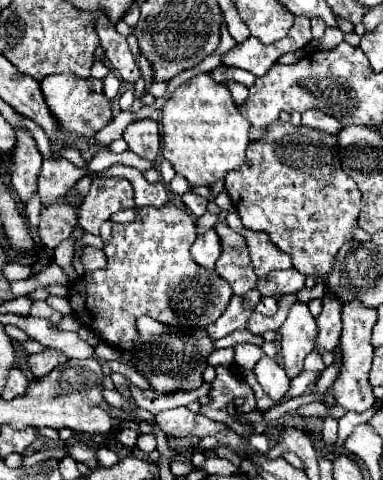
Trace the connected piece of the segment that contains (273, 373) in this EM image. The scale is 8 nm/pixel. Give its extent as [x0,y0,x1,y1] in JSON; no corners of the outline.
[254,356,290,404]

